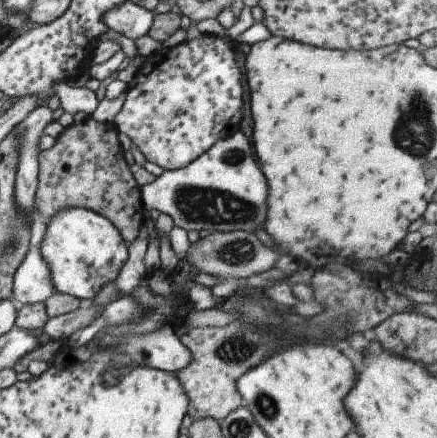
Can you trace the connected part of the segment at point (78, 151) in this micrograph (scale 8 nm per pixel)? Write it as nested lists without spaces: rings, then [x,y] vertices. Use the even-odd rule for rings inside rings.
[[[89,116],[78,124],[72,123],[72,125],[65,127],[54,138],[54,144],[49,149],[38,153],[37,188],[34,204],[38,213],[45,220],[50,219],[54,213],[58,213],[62,209],[70,209],[70,207],[90,209],[110,221],[124,241],[134,241],[147,213],[142,207],[139,187],[123,158],[123,149],[118,143],[116,134],[111,123],[98,123]]]

